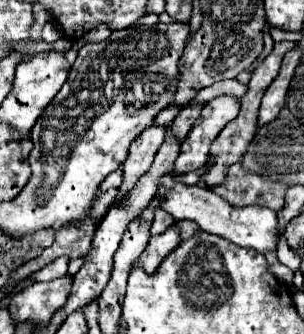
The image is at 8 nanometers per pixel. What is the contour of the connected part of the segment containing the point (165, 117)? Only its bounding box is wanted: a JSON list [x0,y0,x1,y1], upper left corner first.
[155,106,182,125]

